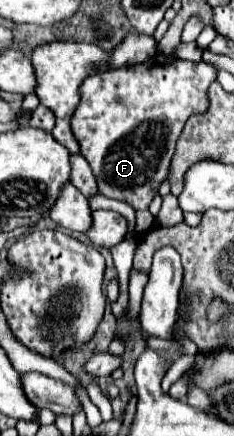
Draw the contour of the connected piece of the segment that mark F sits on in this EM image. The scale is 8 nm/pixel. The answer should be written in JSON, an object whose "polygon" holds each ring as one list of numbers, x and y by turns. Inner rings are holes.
{"polygon":[[155,55,145,63,133,65,129,69,113,69,83,79,79,89,81,101,71,117,71,131,79,143,79,153,93,169,101,195,125,201,135,211,149,209,153,195,167,175,167,167,175,151,175,141,179,139,185,121,191,113,203,113,207,109,207,87,211,81,215,81,215,75,215,67,205,61,193,63,173,55]]}

